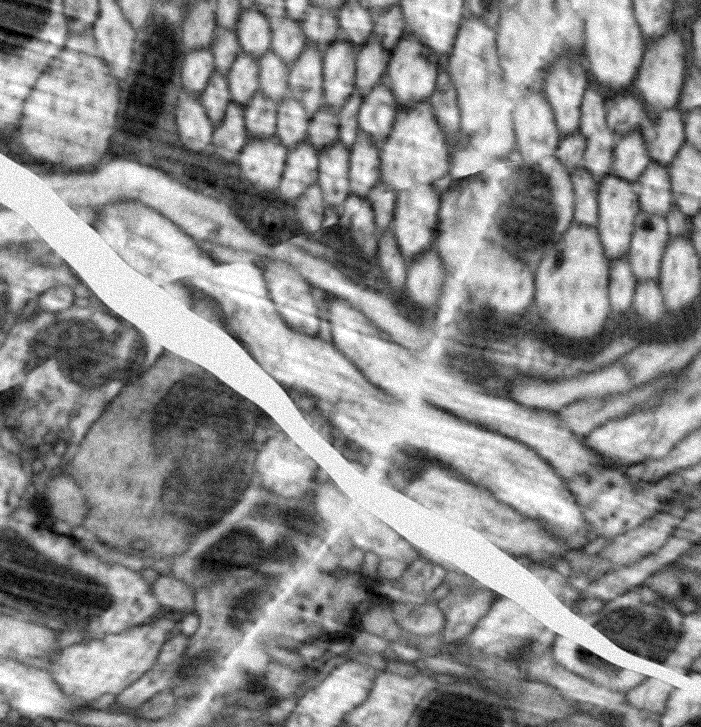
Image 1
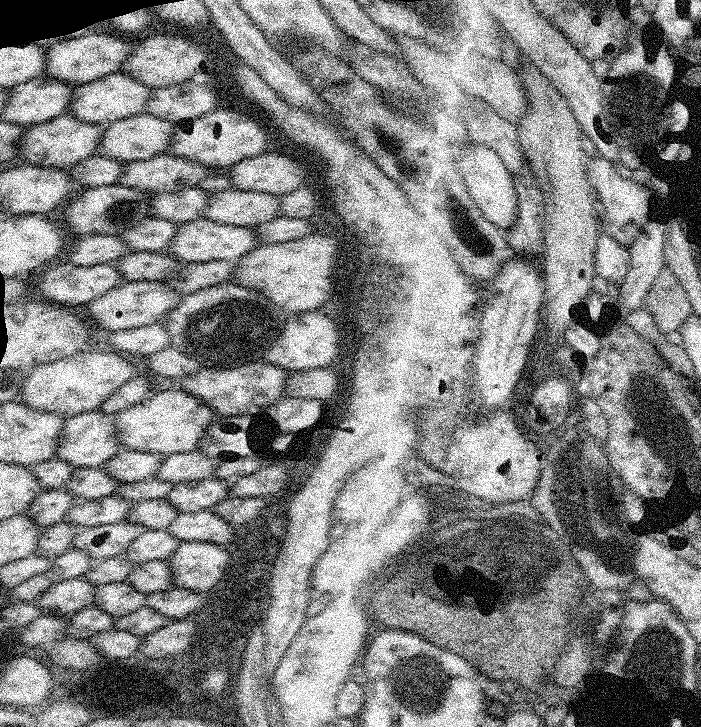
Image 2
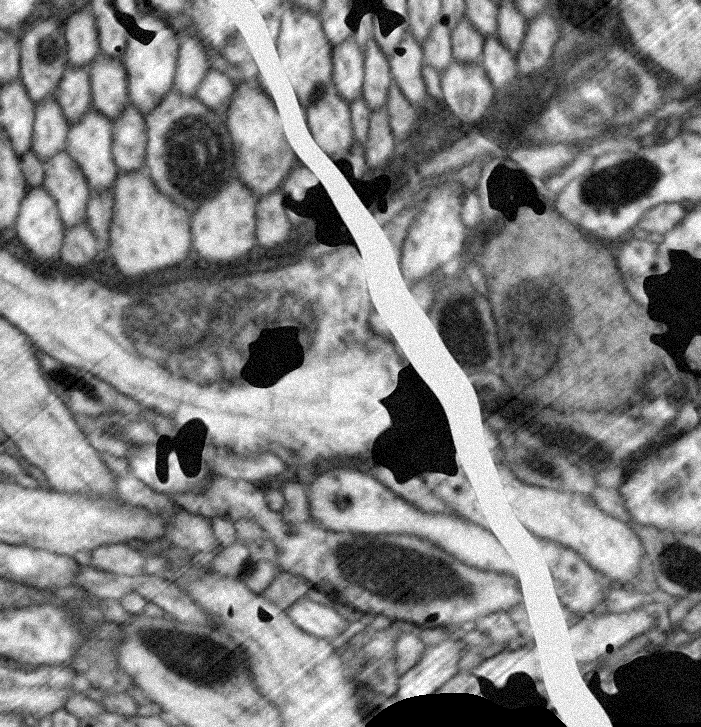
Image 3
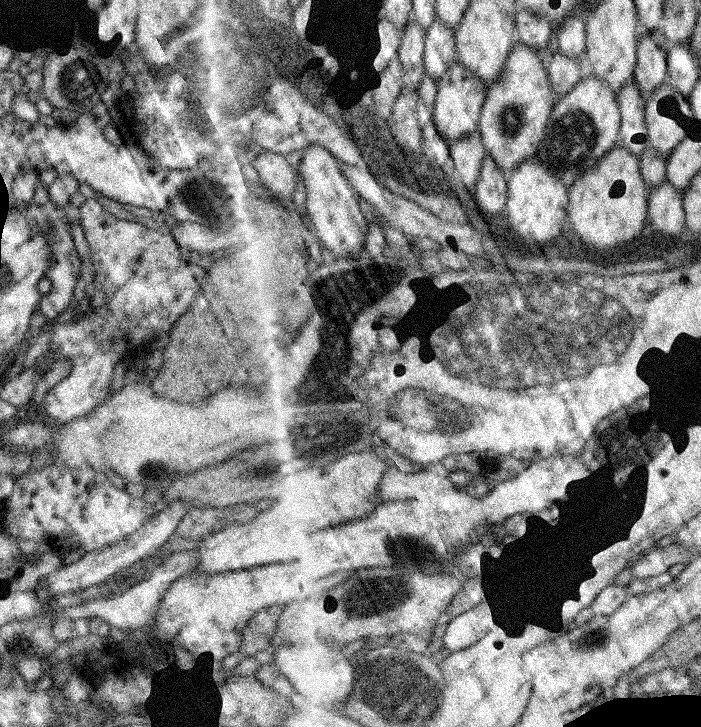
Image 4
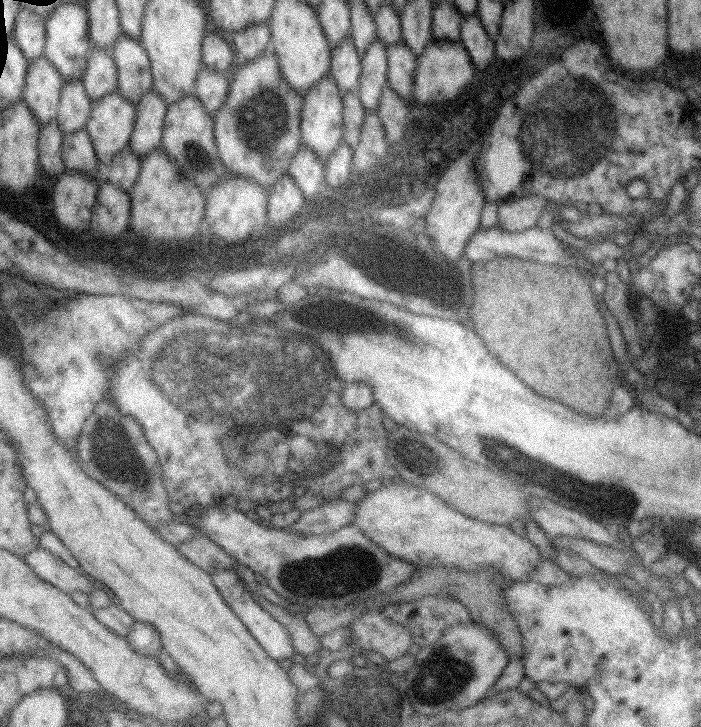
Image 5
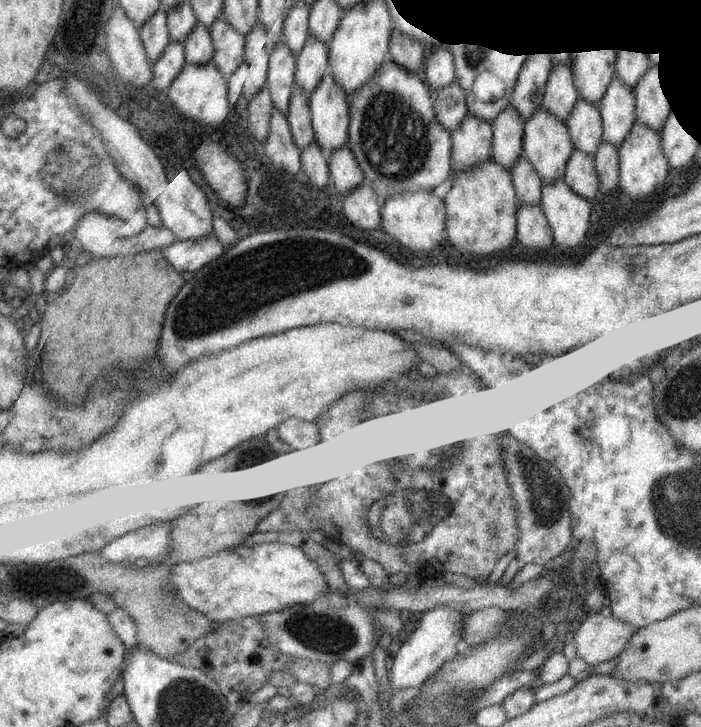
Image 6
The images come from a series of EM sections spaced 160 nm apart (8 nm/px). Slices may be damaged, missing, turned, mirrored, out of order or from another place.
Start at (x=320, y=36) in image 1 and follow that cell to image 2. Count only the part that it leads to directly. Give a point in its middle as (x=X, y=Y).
(x=53, y=541)

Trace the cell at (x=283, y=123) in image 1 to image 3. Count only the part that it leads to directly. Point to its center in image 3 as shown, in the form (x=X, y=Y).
(x=437, y=47)

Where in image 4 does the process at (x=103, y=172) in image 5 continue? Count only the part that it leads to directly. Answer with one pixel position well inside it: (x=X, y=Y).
(x=696, y=149)

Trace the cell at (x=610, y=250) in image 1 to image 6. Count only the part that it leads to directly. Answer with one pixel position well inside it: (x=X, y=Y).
(x=547, y=144)

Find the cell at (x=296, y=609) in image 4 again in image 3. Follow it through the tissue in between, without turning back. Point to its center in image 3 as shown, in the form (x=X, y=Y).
(x=500, y=627)

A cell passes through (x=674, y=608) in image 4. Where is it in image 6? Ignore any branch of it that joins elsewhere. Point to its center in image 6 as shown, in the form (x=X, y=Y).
(x=697, y=637)

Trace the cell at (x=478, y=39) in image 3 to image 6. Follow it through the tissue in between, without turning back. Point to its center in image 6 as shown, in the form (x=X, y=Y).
(x=198, y=47)

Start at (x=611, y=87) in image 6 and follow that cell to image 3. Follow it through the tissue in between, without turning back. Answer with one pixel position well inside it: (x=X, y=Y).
(x=16, y=112)

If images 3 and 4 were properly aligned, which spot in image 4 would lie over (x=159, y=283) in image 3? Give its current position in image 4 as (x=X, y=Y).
(x=593, y=284)

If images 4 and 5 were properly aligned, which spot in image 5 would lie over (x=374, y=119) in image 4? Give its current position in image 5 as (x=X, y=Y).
(x=404, y=168)

